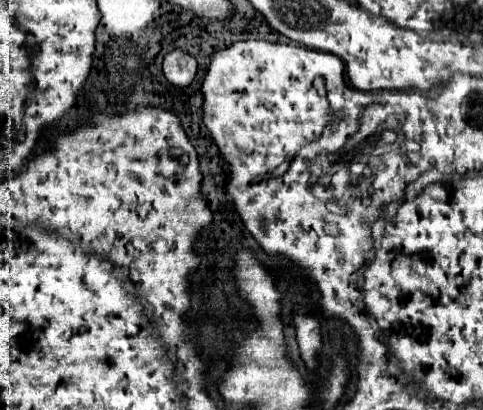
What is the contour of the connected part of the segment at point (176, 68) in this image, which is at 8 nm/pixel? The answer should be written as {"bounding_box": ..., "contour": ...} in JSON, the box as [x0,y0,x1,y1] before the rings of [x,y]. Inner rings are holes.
{"bounding_box":[162,50,198,86],"contour":[[[184,50],[168,52],[164,58],[164,64],[162,64],[164,76],[174,86],[188,86],[196,76],[196,68],[198,68],[196,58]]]}

